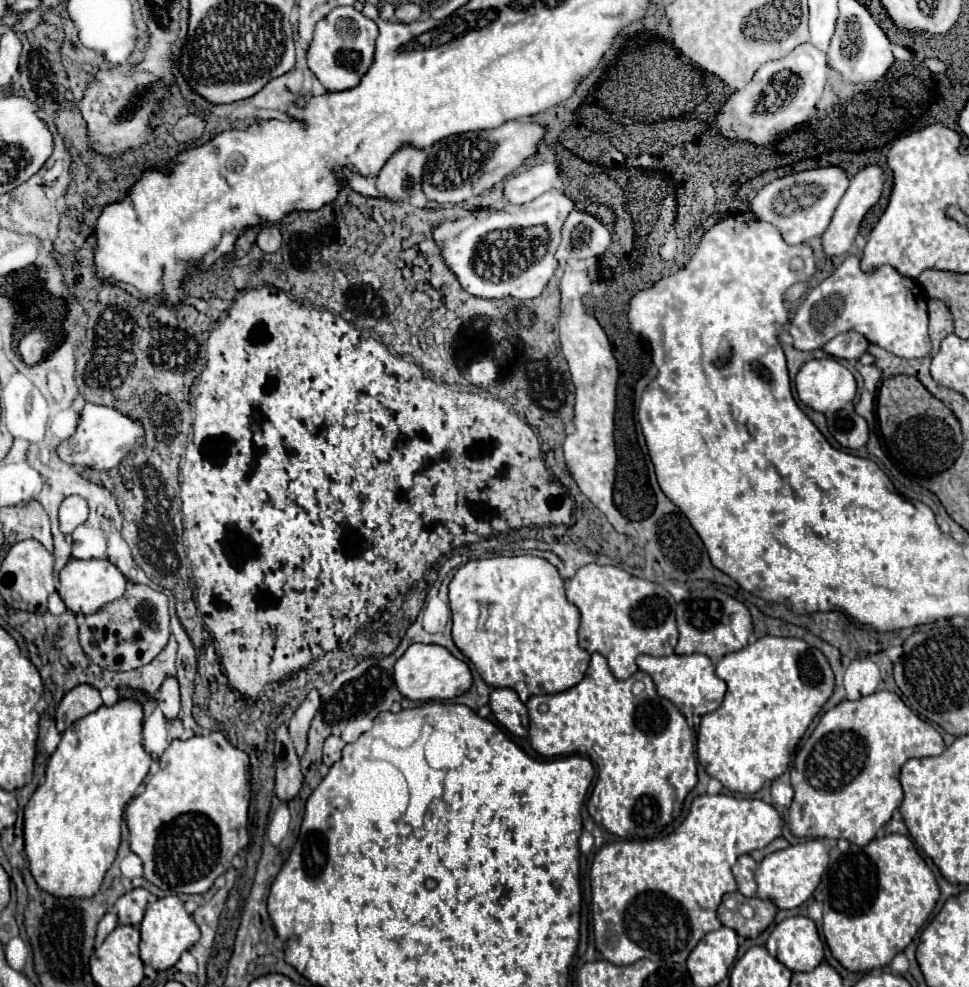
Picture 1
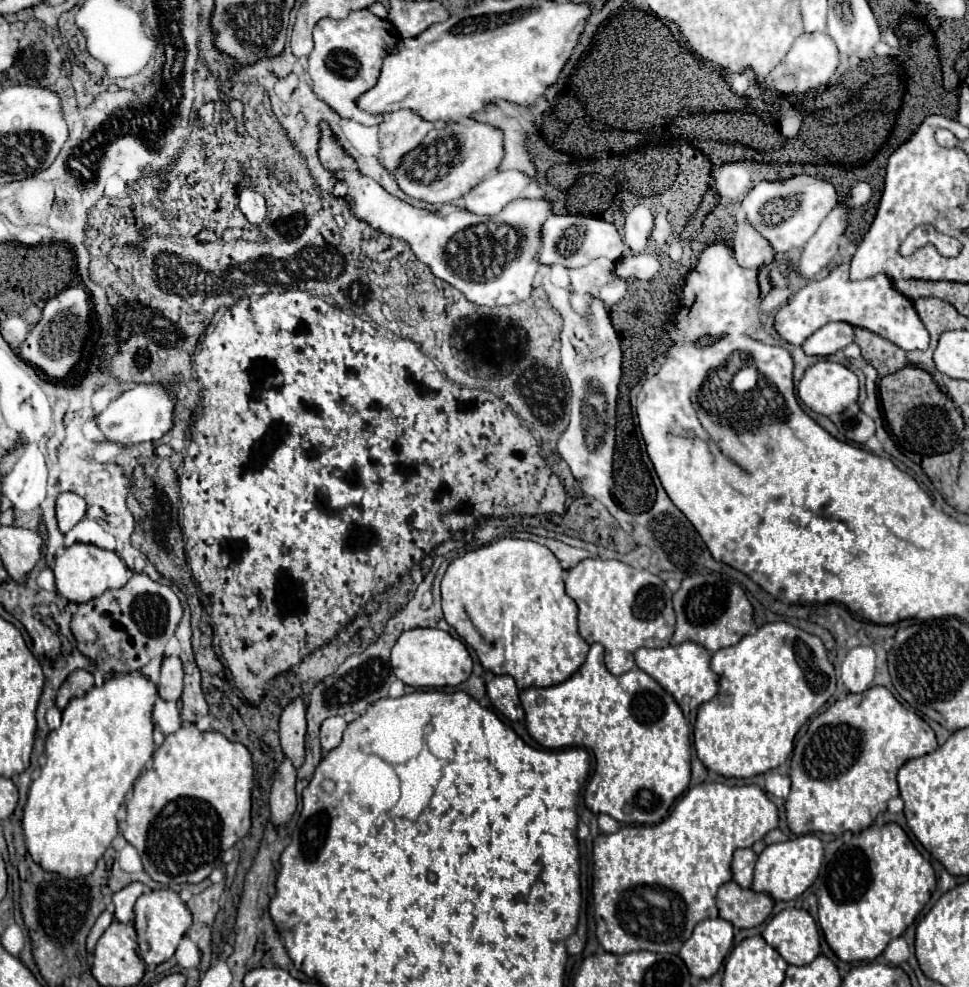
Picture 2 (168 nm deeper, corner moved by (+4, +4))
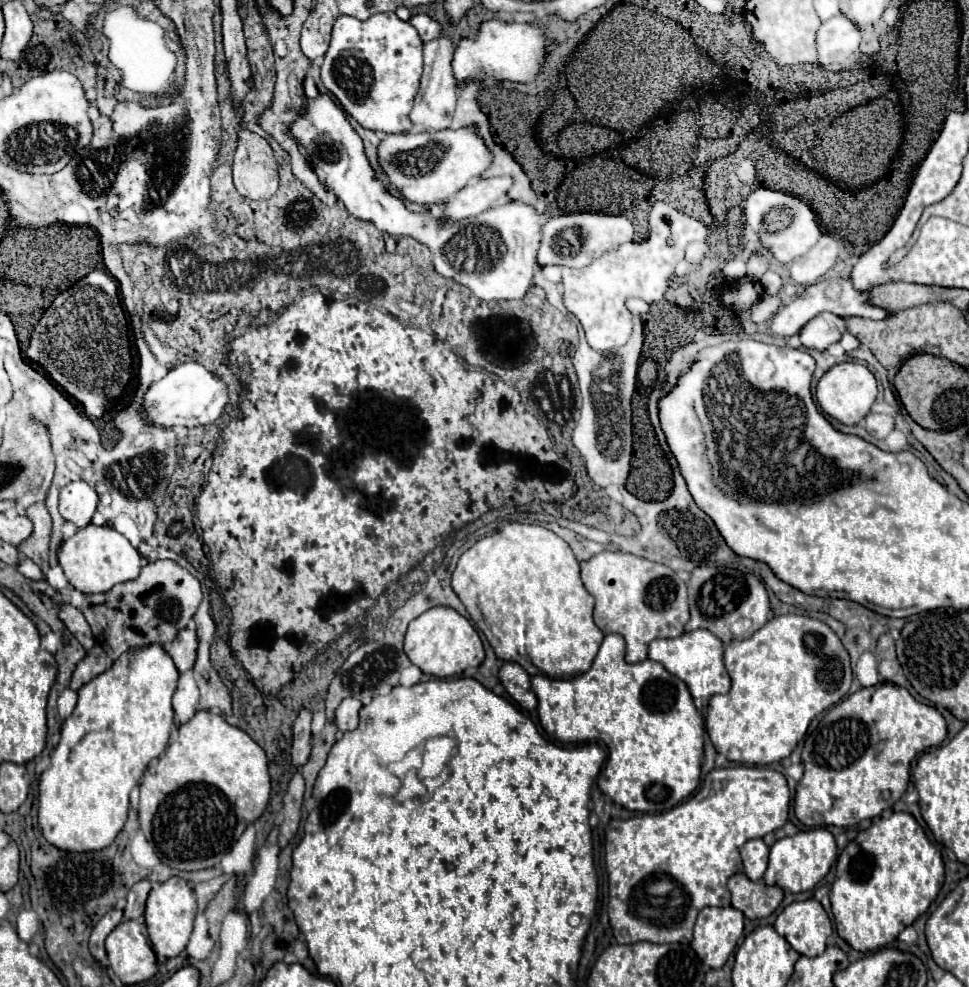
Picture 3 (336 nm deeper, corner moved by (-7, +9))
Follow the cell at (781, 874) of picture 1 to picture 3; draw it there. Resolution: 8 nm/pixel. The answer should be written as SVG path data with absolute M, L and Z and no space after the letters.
M814 828L788 838L780 838L770 848L770 860L768 870L764 874L764 882L770 886L778 884L780 888L790 892L812 890L828 874L830 866L836 862L836 854L836 840L826 828Z

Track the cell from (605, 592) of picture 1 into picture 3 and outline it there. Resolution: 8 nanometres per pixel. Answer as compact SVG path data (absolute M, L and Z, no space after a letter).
M600 552L594 558L582 562L582 582L596 598L596 626L604 634L618 632L624 636L626 662L646 660L648 644L654 638L680 636L684 632L684 624L690 618L684 580L680 580L672 568L646 558L624 552Z

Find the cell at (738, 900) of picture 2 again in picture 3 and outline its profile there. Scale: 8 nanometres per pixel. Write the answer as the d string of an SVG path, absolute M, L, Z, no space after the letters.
M734 874L728 880L728 890L732 894L732 906L738 908L746 918L766 918L782 902L784 892L778 886L766 886L762 882L752 882L746 874Z

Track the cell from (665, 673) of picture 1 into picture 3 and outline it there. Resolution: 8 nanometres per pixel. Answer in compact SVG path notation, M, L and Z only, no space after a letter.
M708 630L684 632L678 638L652 640L648 658L660 662L670 674L686 682L692 698L710 698L714 694L726 694L730 690L730 676L724 668L724 644Z

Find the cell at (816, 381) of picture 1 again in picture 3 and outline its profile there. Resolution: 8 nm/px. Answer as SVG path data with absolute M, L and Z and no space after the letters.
M854 362L836 364L820 378L820 382L816 386L816 400L818 400L820 408L826 414L830 414L834 420L848 424L848 426L854 426L866 418L866 414L870 412L870 408L876 400L876 394L878 394L878 388L876 388L874 374L866 366L854 364Z

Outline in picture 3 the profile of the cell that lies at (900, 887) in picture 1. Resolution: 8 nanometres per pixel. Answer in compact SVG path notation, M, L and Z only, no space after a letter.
M892 812L888 818L872 822L870 828L858 832L842 850L836 864L836 880L830 888L830 902L835 929L852 948L860 952L878 950L896 940L896 936L924 914L934 902L944 882L944 864L940 850L926 838L922 826L908 812Z

